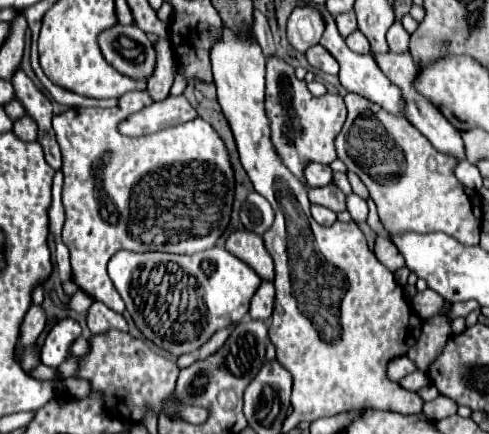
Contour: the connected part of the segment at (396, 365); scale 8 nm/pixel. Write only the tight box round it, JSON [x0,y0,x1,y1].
[389,357,417,381]

